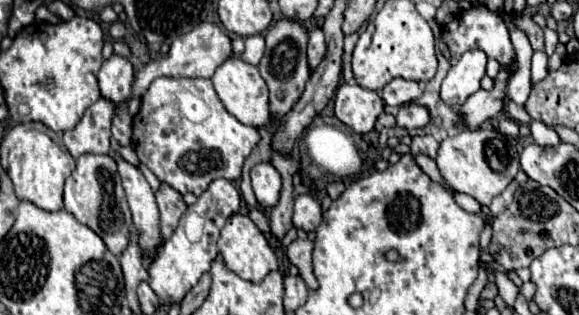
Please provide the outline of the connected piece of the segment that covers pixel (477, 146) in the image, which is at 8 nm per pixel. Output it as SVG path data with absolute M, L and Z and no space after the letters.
M460 129L458 133L448 135L438 147L436 165L452 189L472 195L480 205L490 205L490 201L506 189L520 169L514 139L496 129Z

